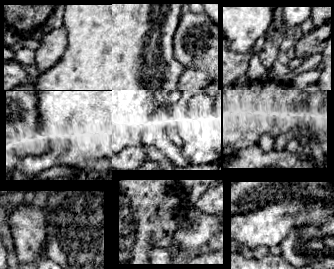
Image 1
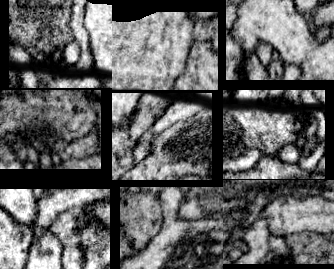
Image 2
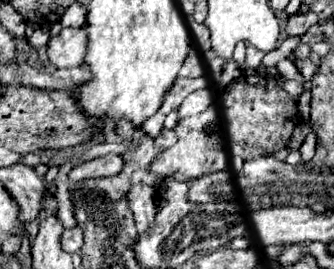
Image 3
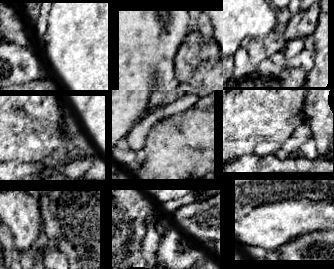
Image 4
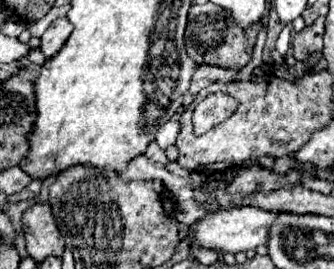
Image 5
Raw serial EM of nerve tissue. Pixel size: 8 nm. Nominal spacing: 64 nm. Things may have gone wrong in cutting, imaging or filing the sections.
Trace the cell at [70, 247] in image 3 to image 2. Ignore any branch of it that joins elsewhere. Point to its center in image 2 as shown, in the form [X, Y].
[72, 257]

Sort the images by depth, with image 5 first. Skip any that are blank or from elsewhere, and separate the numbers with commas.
5, 1, 4, 3, 2

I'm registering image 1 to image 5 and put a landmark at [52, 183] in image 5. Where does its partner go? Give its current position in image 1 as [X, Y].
[46, 195]

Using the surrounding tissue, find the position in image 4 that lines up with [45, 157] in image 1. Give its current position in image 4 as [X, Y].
[40, 161]

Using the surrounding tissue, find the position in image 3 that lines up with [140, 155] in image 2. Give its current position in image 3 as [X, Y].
[159, 142]

